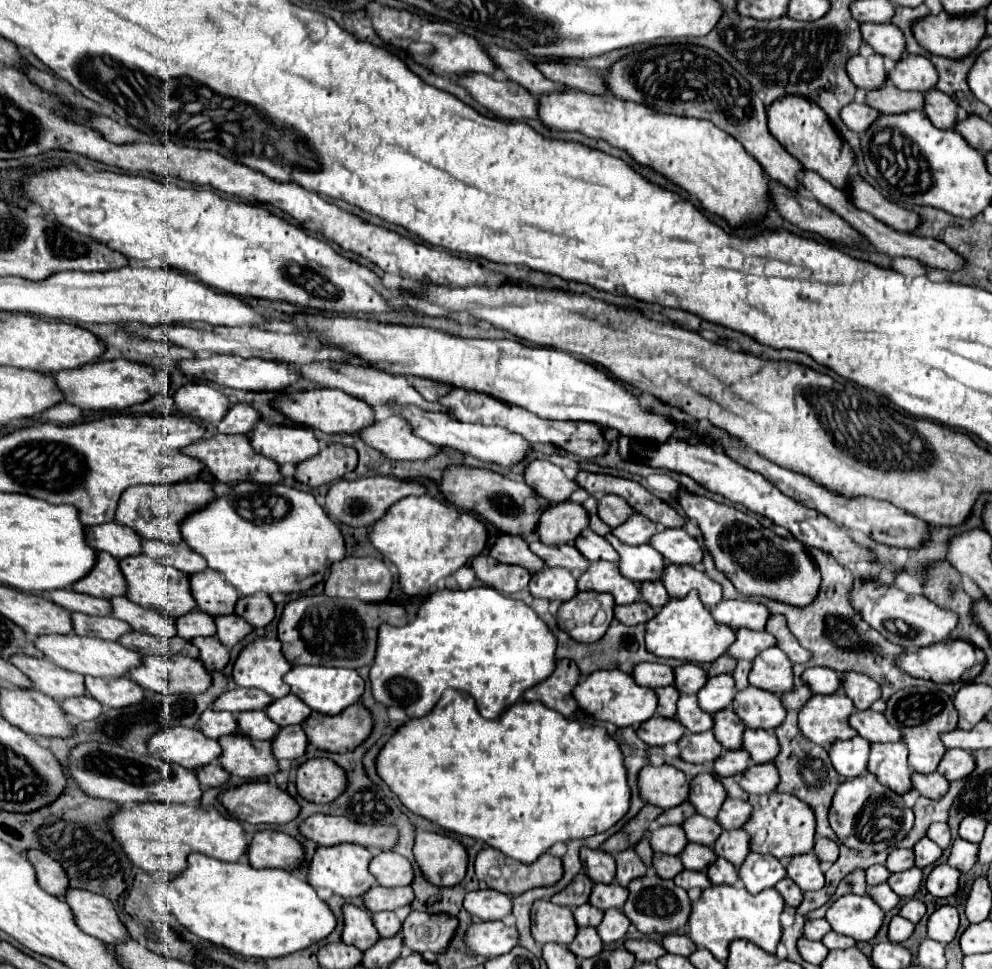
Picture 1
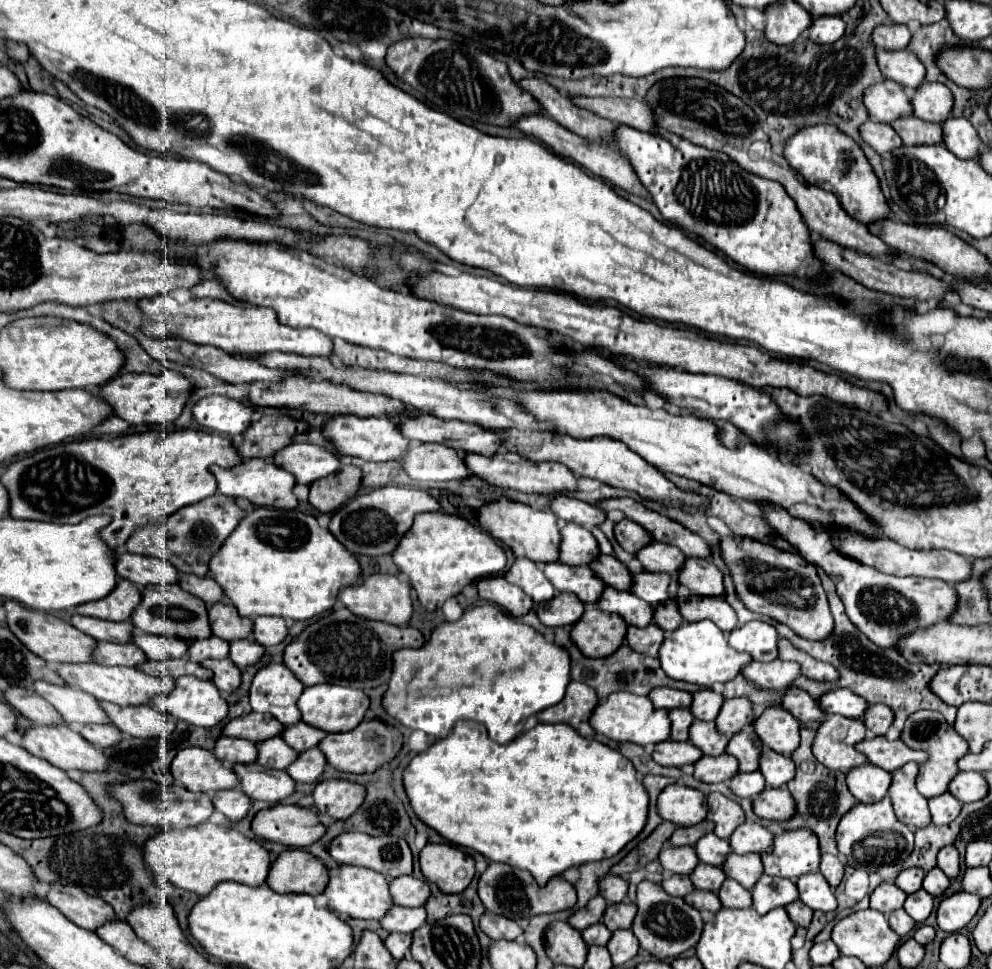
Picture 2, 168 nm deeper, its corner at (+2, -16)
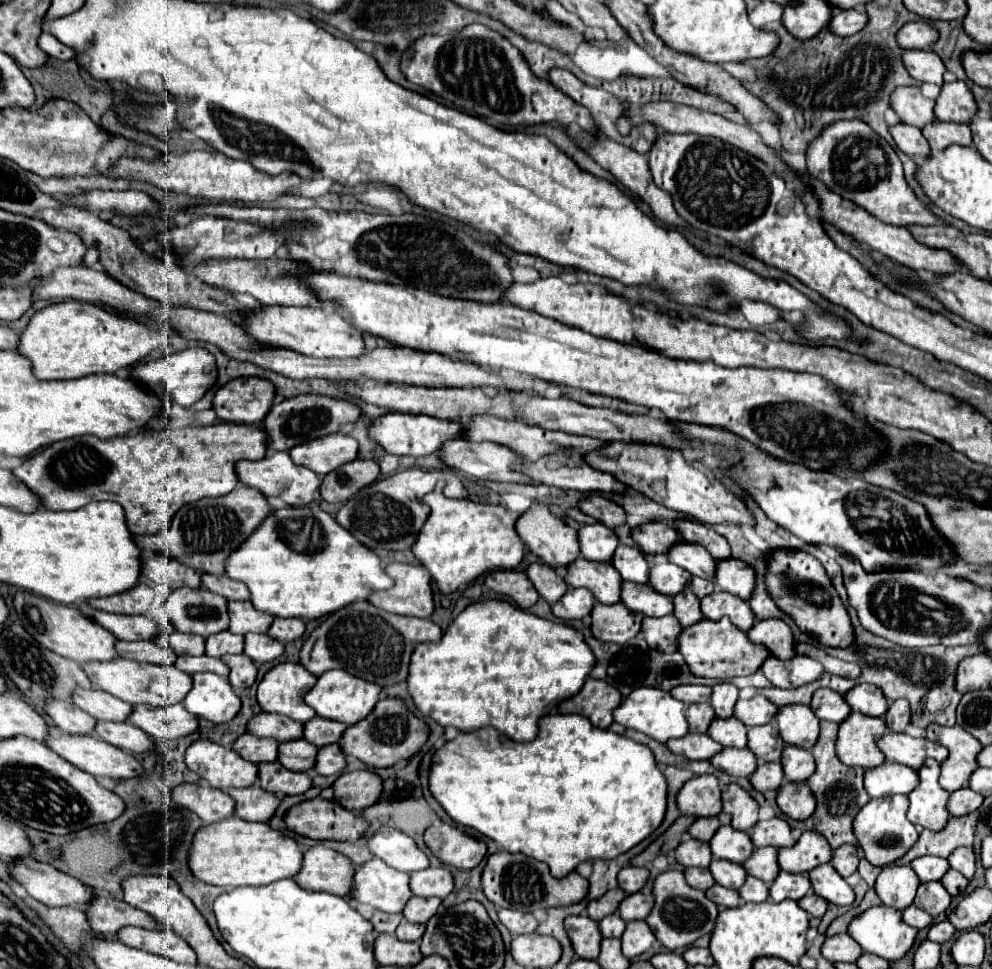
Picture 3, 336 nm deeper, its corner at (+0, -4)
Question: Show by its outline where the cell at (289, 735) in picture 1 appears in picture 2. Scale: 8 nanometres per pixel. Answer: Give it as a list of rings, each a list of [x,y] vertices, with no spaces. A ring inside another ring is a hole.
[[[313,748],[309,752],[299,754],[299,760],[293,762],[293,768],[289,768],[289,776],[293,776],[295,782],[307,782],[313,784],[321,778],[323,770],[325,770],[325,754],[319,748]]]

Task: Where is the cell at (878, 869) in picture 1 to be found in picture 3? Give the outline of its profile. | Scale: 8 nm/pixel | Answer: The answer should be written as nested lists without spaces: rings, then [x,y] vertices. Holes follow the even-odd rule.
[[[891,864],[891,866],[881,868],[875,890],[883,904],[903,910],[913,902],[917,886],[919,886],[919,878],[909,866]]]

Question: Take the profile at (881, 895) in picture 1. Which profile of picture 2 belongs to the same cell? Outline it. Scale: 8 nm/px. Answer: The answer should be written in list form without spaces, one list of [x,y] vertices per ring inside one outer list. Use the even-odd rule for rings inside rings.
[[[897,910],[897,912],[893,912],[893,916],[887,916],[887,920],[889,920],[891,928],[893,928],[899,936],[907,936],[907,934],[911,934],[911,932],[915,930],[915,926],[917,926],[917,922],[915,922],[913,918],[909,918],[905,910]]]

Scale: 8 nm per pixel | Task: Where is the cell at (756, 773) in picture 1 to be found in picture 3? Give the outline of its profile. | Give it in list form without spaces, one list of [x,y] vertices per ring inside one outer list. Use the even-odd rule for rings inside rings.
[[[785,782],[777,790],[777,806],[789,818],[805,820],[815,810],[815,796],[805,782],[803,784]]]

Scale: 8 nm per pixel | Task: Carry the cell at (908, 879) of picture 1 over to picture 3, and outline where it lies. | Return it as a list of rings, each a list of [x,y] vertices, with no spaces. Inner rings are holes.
[[[927,882],[919,886],[919,892],[915,896],[915,906],[929,912],[931,916],[941,914],[951,902],[951,894],[943,888],[941,882]]]

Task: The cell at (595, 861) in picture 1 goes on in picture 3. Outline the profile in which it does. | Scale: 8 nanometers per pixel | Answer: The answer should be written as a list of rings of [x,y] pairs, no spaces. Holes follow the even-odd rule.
[[[625,866],[623,872],[619,872],[619,888],[623,888],[625,894],[639,892],[641,886],[645,884],[649,876],[647,868],[637,868],[637,866]]]

